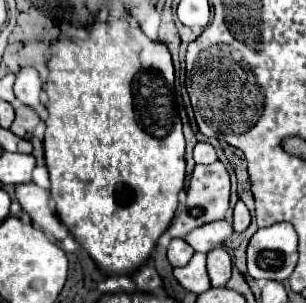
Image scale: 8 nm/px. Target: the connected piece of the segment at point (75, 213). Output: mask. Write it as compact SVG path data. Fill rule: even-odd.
M108 16L106 20L94 18L92 28L88 32L86 40L78 38L58 38L52 46L52 54L48 58L48 80L44 84L46 92L46 134L44 134L44 156L46 156L46 166L50 172L50 194L56 204L56 212L62 220L62 224L70 230L70 234L80 242L80 246L92 256L92 260L98 264L98 268L106 272L116 272L116 274L130 274L136 266L142 266L158 238L166 232L170 226L176 206L178 206L178 192L184 188L184 178L186 178L186 162L184 162L184 134L182 134L182 122L174 106L174 66L172 66L172 56L168 48L162 42L150 40L138 24L130 20L130 16Z

